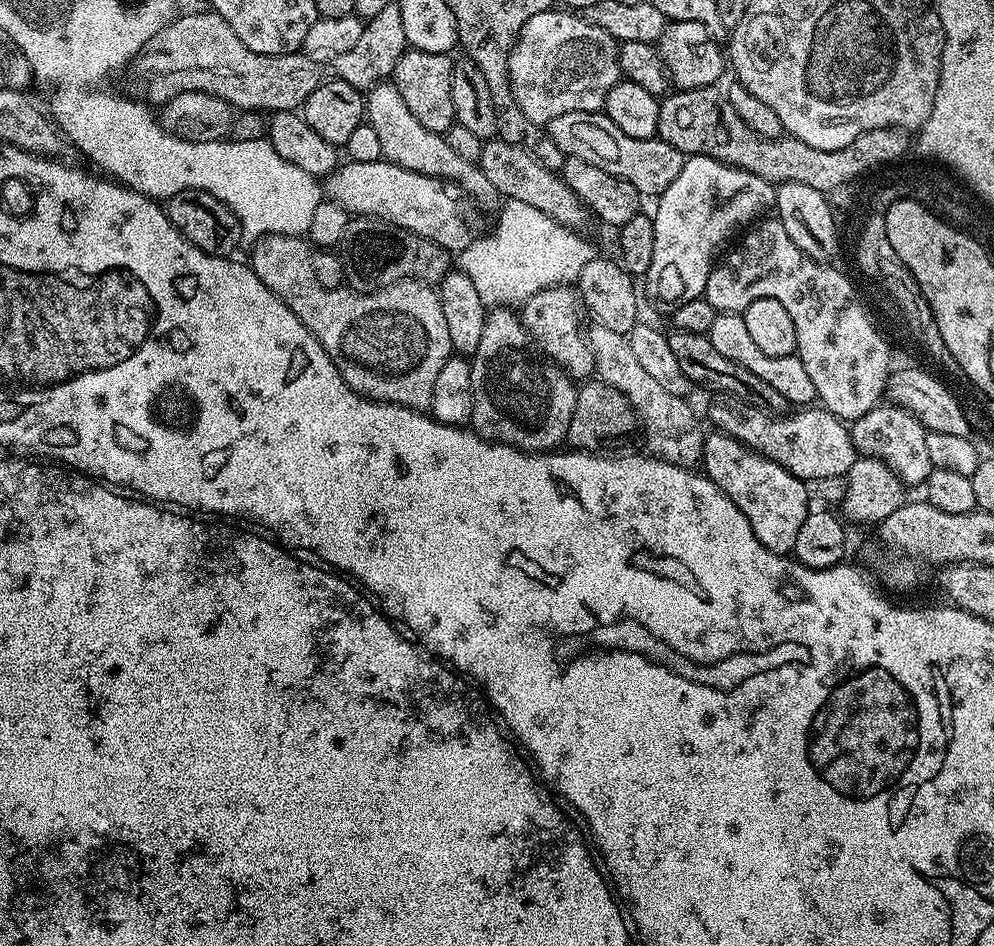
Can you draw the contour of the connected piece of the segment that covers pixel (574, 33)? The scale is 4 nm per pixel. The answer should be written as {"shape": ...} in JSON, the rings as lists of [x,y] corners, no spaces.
{"shape":[[[549,10],[534,14],[522,26],[512,51],[508,53],[508,77],[512,96],[522,114],[541,126],[562,114],[599,112],[606,94],[622,79],[620,44],[602,26],[572,10]]]}

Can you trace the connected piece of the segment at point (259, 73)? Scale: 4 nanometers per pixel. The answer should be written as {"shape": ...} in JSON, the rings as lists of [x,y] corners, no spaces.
{"shape":[[[205,10],[175,17],[147,43],[137,56],[134,66],[138,68],[144,86],[143,99],[149,105],[163,106],[182,93],[202,91],[225,100],[241,111],[275,114],[297,111],[306,99],[305,93],[300,93],[300,88],[311,89],[314,81],[320,82],[325,79],[326,73],[320,69],[323,67],[316,66],[311,72],[308,68],[300,68],[304,63],[305,57],[294,52],[285,56],[254,54],[221,15]]]}

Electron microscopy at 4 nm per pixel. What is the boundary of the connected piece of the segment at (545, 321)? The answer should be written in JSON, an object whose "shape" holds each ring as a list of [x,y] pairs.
{"shape":[[[555,284],[547,288],[537,287],[532,293],[533,296],[524,304],[522,319],[533,341],[539,347],[541,344],[544,347],[543,355],[563,368],[573,381],[580,382],[591,377],[596,371],[596,359],[592,353],[592,345],[588,343],[585,329],[583,327],[580,329],[582,301],[577,289],[567,284]]]}

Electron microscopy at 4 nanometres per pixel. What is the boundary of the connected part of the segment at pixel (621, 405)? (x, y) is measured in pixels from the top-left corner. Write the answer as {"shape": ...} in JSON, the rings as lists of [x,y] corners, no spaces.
{"shape":[[[588,378],[576,389],[576,401],[574,402],[574,418],[570,418],[570,430],[568,431],[567,447],[572,450],[583,450],[597,454],[616,454],[632,440],[632,435],[638,432],[638,417],[630,402],[614,386],[610,386],[605,380]]]}

